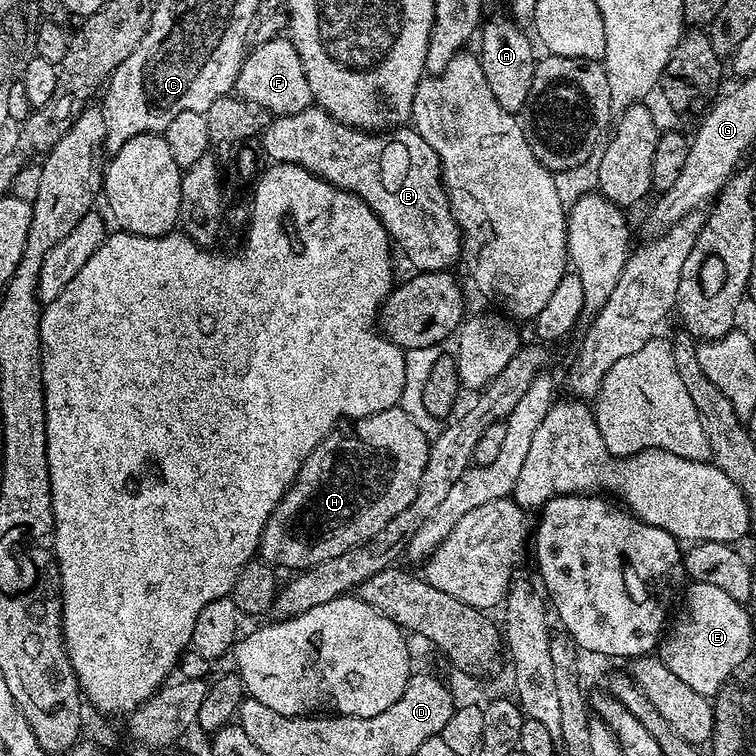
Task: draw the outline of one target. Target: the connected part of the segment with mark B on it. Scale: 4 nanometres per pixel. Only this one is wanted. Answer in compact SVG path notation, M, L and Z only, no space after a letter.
M313 106L306 110L298 110L298 114L286 114L269 119L262 129L258 144L264 147L269 161L277 164L297 164L313 172L315 176L341 188L352 192L374 210L374 214L383 222L393 241L400 243L402 251L408 255L413 269L422 272L443 272L451 269L452 263L460 256L460 235L462 229L456 223L452 214L452 207L448 204L448 194L444 187L440 171L440 156L417 134L415 127L401 126L391 130L365 130L351 128L341 120L335 120L327 110Z

